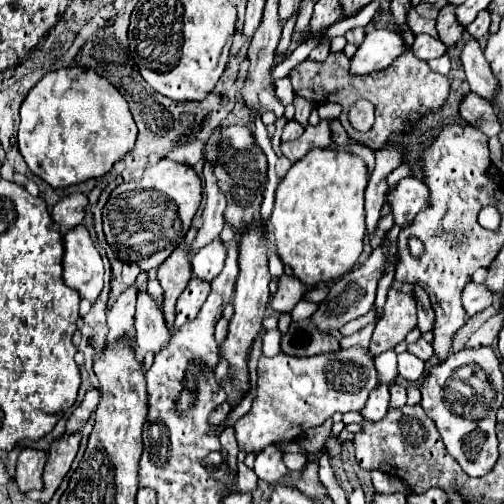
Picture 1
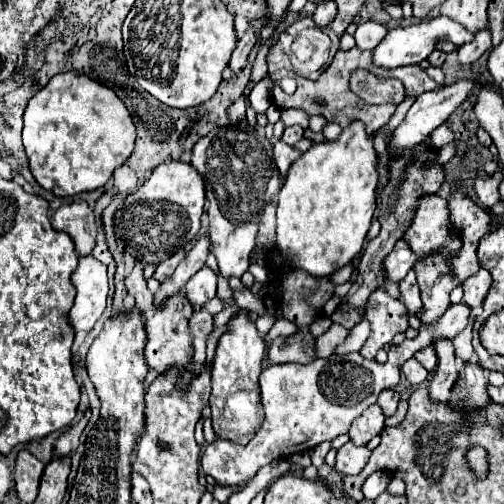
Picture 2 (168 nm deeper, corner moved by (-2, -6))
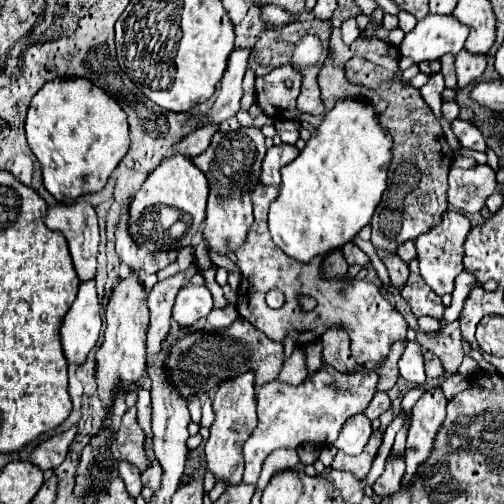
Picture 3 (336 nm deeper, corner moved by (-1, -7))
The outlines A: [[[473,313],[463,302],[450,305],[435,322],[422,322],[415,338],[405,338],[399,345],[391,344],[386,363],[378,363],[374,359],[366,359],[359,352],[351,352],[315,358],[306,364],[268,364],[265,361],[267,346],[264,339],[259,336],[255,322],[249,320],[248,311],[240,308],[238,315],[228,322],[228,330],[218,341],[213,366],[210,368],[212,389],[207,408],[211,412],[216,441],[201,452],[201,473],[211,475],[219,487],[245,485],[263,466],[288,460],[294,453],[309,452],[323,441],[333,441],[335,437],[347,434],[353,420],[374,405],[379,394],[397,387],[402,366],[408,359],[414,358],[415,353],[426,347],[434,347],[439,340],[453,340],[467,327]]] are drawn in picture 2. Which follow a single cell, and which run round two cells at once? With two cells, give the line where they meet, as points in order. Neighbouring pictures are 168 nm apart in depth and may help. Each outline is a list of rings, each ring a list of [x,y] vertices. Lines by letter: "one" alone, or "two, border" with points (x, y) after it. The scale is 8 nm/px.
A: two, border (265, 361), (258, 377), (263, 409), (260, 427), (244, 445), (216, 440)

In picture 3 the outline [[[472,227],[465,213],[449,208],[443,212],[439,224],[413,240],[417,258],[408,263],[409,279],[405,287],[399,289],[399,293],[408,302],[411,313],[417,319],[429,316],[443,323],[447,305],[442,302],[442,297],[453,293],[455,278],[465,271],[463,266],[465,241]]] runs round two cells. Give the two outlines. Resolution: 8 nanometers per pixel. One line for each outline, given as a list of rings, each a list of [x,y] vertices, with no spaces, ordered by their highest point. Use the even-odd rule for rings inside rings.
[[[449,208],[443,212],[439,224],[436,224],[433,228],[423,232],[413,240],[416,247],[420,275],[426,281],[426,285],[430,286],[431,290],[438,294],[438,297],[453,293],[455,278],[462,271],[465,271],[463,266],[465,241],[472,227],[465,213]]]
[[[418,259],[408,263],[410,275],[405,287],[399,289],[399,293],[410,305],[411,313],[418,319],[429,316],[443,323],[444,312],[447,305],[442,302],[442,297],[426,285],[426,281],[420,275]]]

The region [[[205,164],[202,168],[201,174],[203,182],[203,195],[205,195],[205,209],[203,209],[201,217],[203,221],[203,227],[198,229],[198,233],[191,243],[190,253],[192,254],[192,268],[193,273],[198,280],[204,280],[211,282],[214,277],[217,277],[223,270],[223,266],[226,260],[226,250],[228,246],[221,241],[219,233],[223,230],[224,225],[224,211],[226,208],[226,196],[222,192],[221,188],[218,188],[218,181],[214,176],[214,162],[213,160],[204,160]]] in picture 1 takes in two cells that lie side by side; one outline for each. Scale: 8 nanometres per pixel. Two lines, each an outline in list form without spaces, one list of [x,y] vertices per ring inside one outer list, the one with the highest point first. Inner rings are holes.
[[[204,160],[205,164],[201,174],[203,182],[203,195],[205,195],[205,209],[201,217],[203,227],[198,229],[198,233],[191,243],[191,254],[198,253],[201,248],[205,248],[210,241],[219,238],[219,233],[223,230],[224,211],[226,208],[226,196],[221,188],[218,188],[218,181],[214,176],[213,160]]]
[[[217,238],[205,245],[205,248],[201,248],[198,253],[192,254],[191,263],[194,276],[198,280],[211,282],[223,270],[226,250],[228,246]]]

